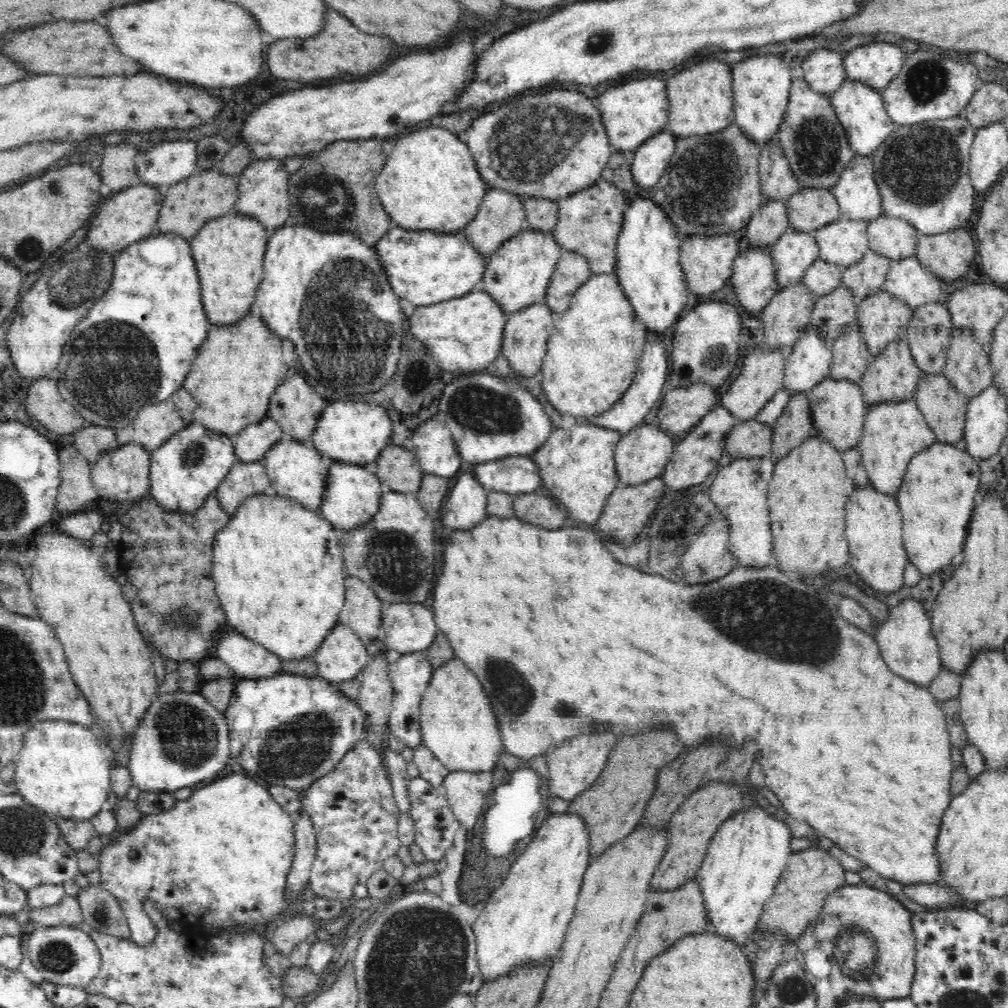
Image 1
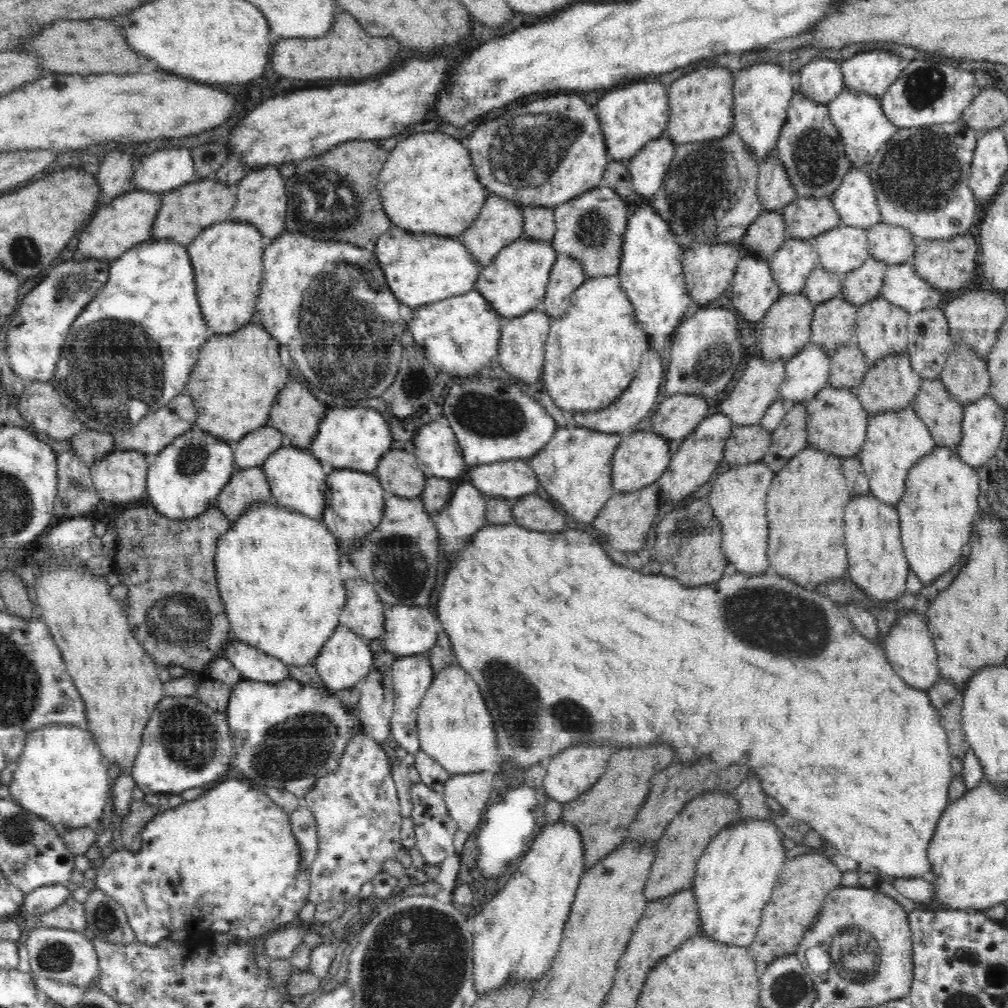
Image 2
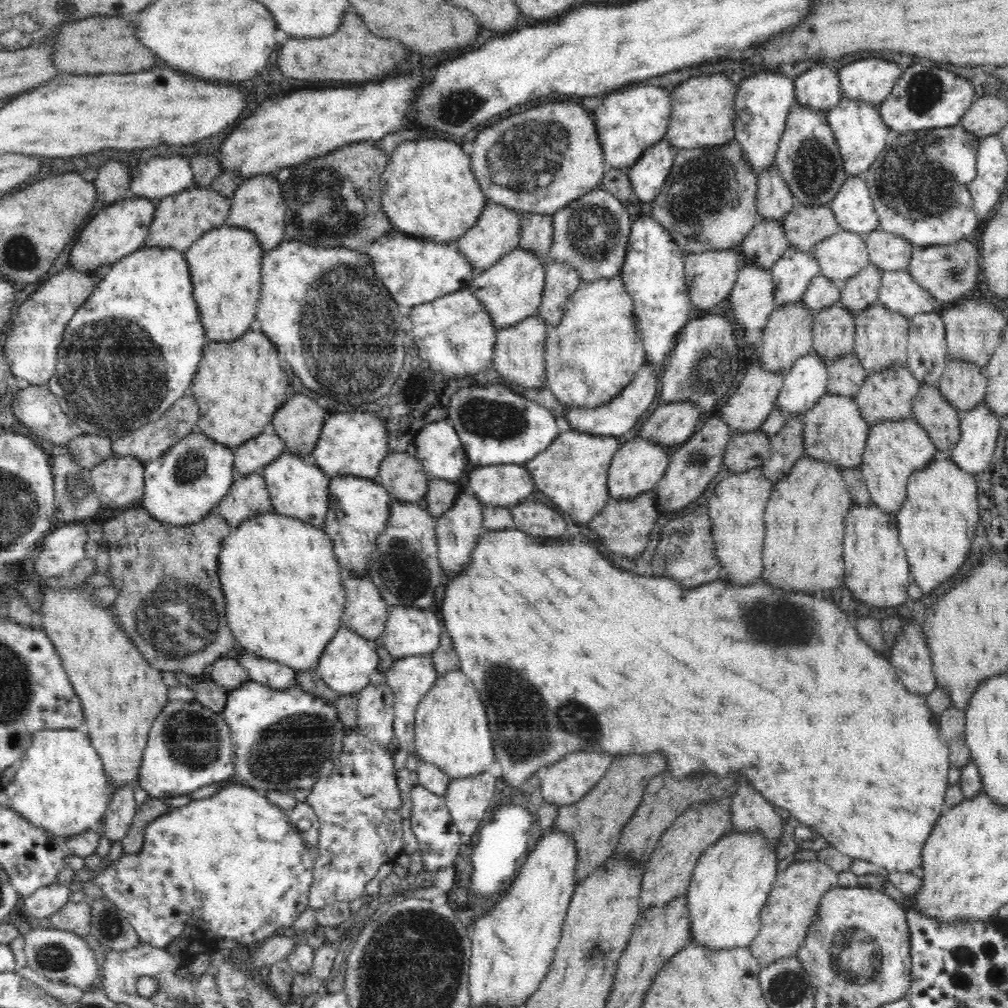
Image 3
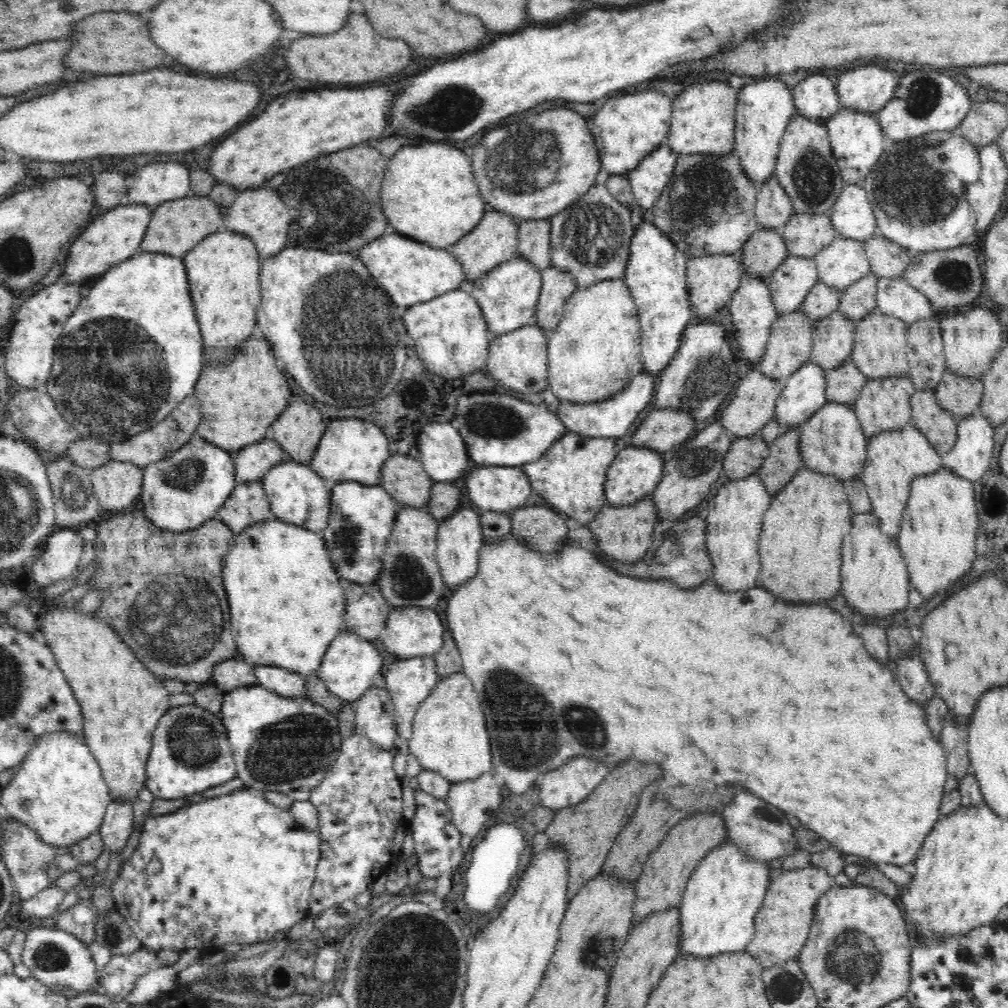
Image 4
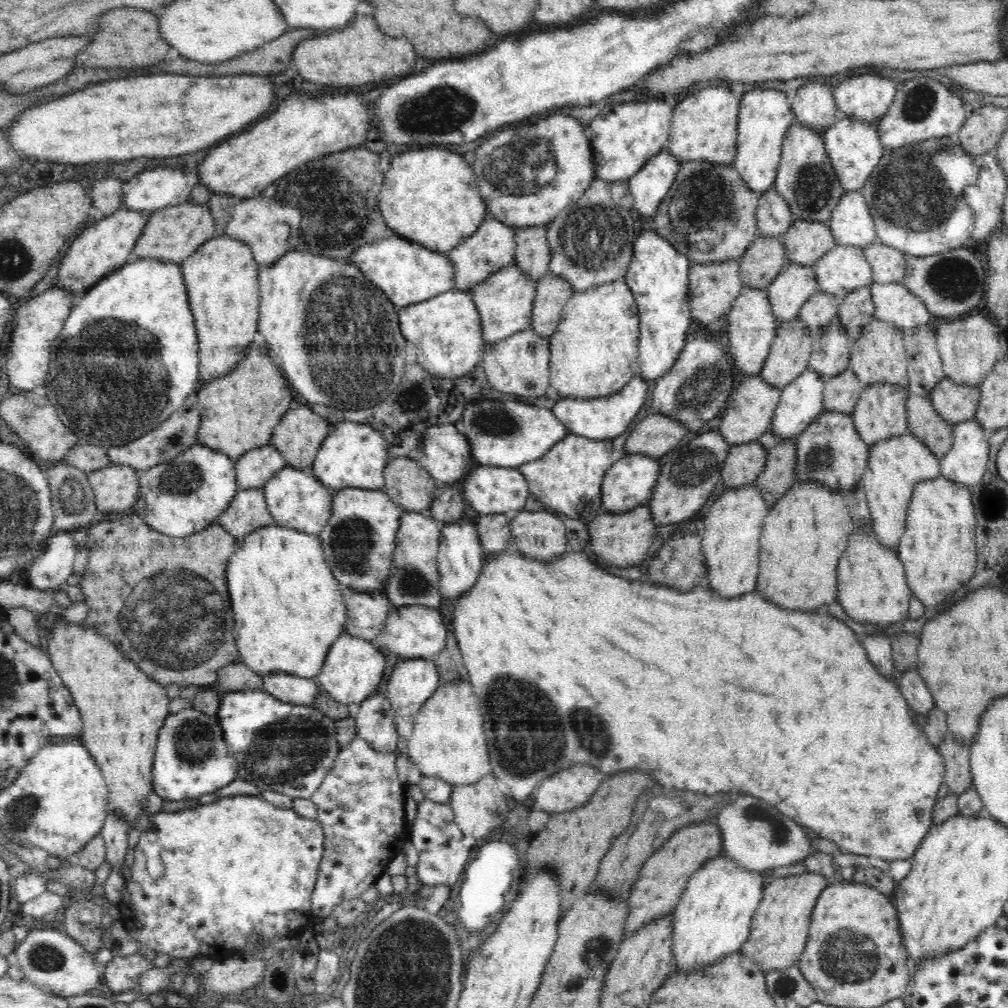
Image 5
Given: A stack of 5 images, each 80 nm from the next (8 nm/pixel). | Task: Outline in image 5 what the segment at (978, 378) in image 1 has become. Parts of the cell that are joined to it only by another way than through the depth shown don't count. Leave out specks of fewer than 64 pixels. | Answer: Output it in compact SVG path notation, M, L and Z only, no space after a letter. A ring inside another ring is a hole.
M944 378L929 396L934 409L953 426L974 420L981 399L977 386L956 384L950 378Z

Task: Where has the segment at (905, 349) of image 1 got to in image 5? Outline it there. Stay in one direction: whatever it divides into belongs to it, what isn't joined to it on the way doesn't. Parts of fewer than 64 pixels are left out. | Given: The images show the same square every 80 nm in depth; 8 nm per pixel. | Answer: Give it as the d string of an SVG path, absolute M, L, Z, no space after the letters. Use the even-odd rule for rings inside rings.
M874 384L865 388L851 415L858 435L868 448L873 447L879 440L902 436L909 430L906 412L906 400L909 396L908 389L894 384Z

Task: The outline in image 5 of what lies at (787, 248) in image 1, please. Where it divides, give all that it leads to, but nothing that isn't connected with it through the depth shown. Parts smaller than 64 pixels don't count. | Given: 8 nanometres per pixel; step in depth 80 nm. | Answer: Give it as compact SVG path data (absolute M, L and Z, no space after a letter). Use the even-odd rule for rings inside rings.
M787 261L765 289L777 324L788 324L798 318L801 306L819 290L813 265L792 261Z

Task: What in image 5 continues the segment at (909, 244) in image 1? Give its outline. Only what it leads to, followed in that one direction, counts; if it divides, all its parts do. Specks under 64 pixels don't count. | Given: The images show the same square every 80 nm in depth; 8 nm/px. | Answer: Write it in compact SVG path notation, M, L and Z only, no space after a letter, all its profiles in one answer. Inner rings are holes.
M878 241L869 244L863 251L870 263L874 283L890 284L902 280L908 268L904 253Z

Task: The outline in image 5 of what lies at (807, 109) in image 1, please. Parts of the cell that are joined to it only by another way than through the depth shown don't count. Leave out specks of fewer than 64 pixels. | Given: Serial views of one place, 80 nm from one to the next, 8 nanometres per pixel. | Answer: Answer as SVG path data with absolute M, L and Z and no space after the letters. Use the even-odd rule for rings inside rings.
M796 122L788 129L781 151L781 161L772 188L784 197L796 219L828 223L845 192L830 163L823 133Z

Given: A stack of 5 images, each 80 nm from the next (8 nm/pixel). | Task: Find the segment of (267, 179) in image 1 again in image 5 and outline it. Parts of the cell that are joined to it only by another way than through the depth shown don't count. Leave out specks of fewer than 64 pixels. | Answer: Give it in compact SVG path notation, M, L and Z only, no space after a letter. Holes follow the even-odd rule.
M260 194L235 203L234 212L224 228L224 234L250 245L254 261L260 268L274 264L292 250L289 247L290 230L298 228L300 220L302 216L294 214L294 208Z

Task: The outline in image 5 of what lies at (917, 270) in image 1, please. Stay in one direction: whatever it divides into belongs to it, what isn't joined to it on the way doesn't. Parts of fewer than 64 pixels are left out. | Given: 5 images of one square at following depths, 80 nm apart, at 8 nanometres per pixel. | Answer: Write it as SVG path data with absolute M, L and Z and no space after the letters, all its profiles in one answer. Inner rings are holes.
M901 282L870 284L874 301L874 316L878 320L892 323L908 338L914 327L928 324L932 315L922 299L908 291Z

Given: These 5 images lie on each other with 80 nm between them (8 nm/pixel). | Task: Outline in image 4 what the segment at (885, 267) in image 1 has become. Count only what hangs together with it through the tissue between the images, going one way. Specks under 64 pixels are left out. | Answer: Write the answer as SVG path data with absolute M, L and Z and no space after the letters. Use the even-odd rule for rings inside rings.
M870 272L868 276L846 288L843 291L837 310L854 324L864 319L871 312L876 311L875 294L878 279L880 278L876 278L876 275Z

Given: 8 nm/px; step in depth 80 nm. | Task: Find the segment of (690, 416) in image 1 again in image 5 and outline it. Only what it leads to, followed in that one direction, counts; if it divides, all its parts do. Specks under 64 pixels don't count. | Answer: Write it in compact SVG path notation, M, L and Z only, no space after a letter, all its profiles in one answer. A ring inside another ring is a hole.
M650 413L632 430L621 453L640 454L659 459L681 446L689 437L688 429L669 416Z

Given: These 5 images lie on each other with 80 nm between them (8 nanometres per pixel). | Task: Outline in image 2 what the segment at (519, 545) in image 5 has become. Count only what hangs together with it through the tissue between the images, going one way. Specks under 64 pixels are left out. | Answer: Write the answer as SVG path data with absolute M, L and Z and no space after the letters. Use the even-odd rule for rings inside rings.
M536 494L517 498L511 507L515 523L532 531L556 533L570 524L566 513Z

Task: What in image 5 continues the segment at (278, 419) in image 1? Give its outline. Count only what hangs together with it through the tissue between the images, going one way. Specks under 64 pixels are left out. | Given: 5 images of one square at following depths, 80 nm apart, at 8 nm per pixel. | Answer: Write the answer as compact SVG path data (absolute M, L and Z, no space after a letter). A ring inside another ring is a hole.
M294 406L282 416L269 442L284 457L288 466L310 470L322 441L332 430L322 416L306 406Z

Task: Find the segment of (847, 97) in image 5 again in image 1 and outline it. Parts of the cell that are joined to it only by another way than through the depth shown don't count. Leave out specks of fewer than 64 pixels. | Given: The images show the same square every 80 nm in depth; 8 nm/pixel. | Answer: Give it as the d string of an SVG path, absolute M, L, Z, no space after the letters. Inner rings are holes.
M890 42L870 43L853 48L843 56L846 78L880 91L900 72L904 56L902 48Z

